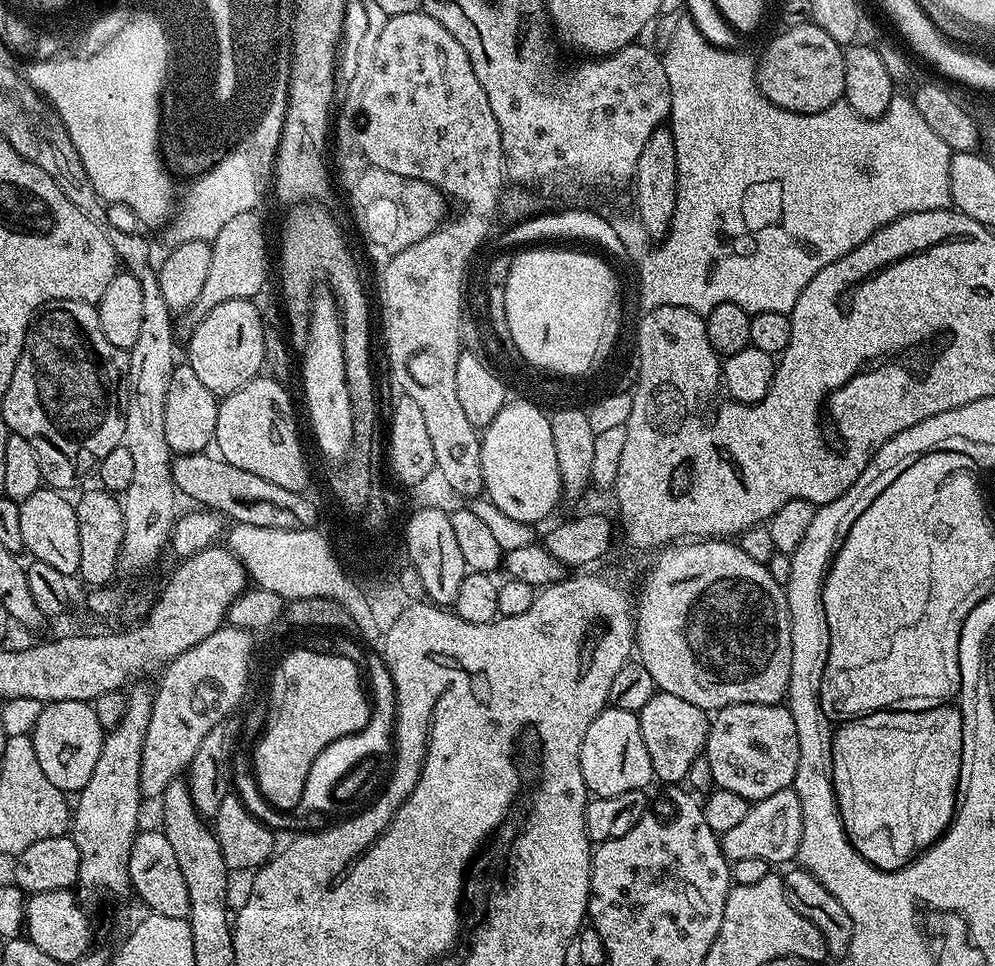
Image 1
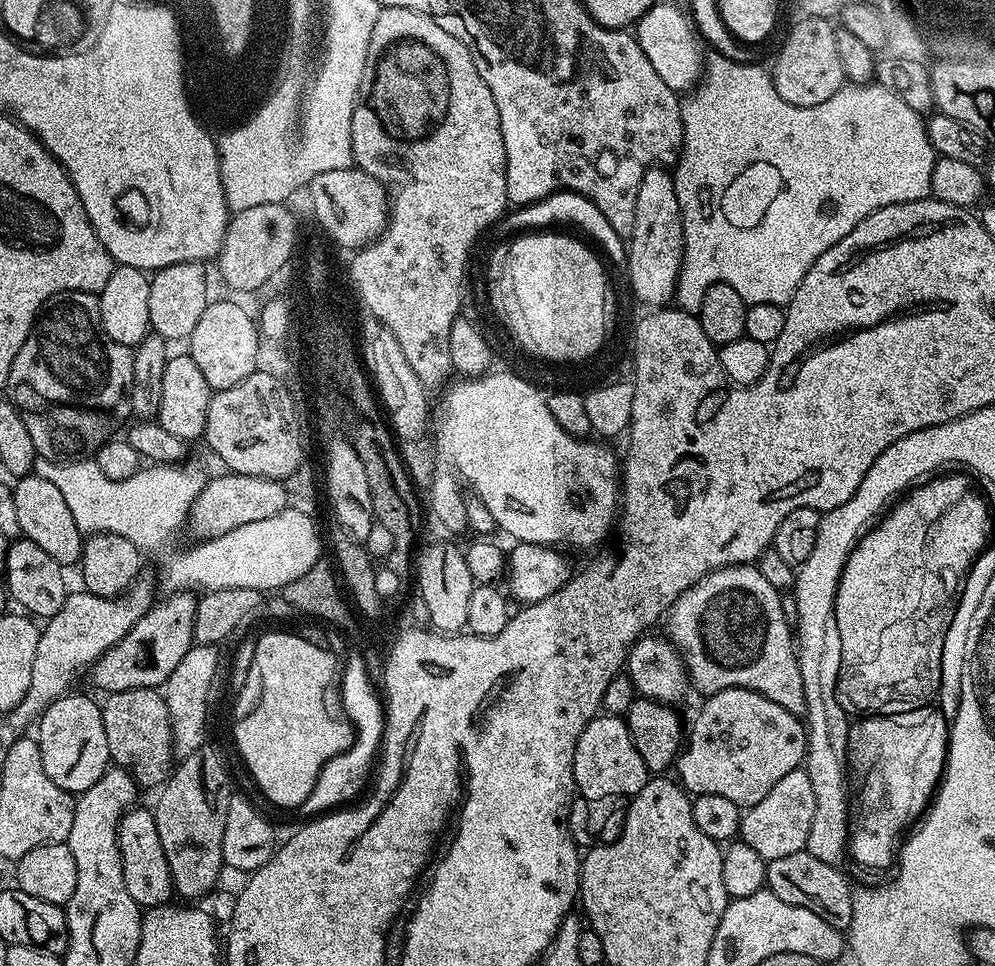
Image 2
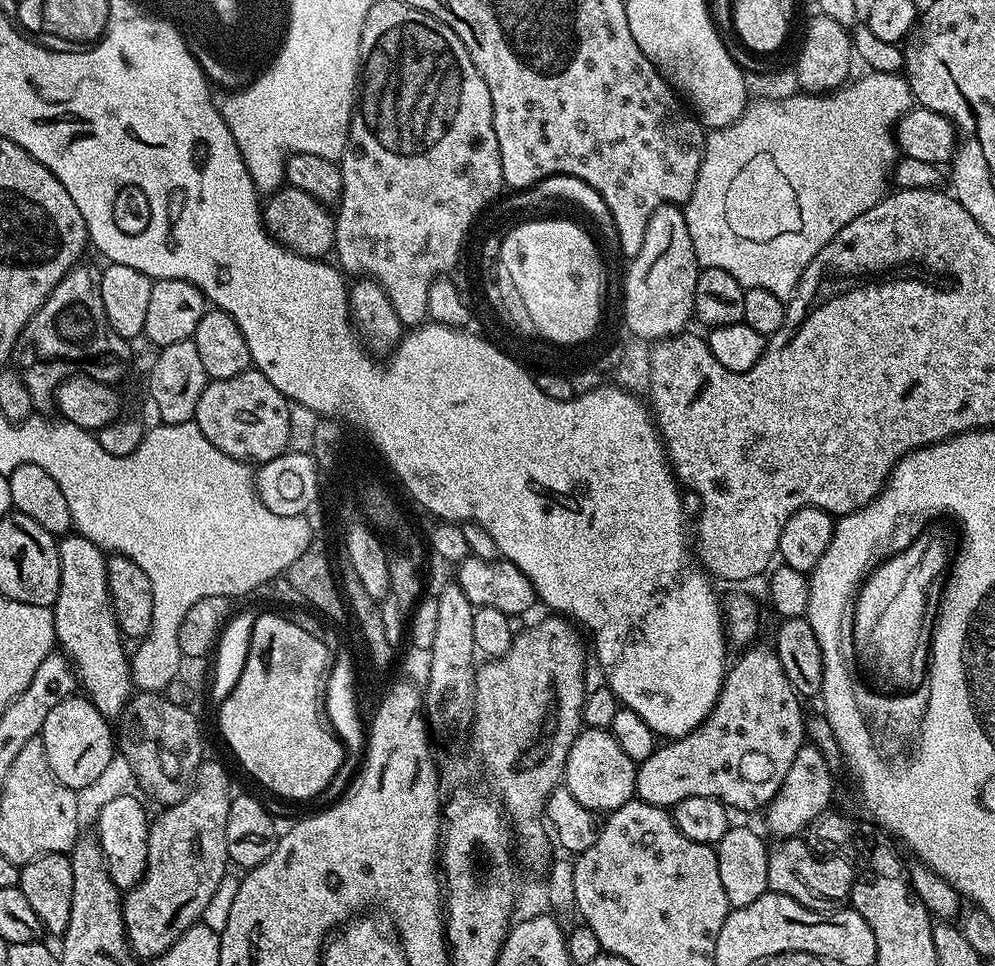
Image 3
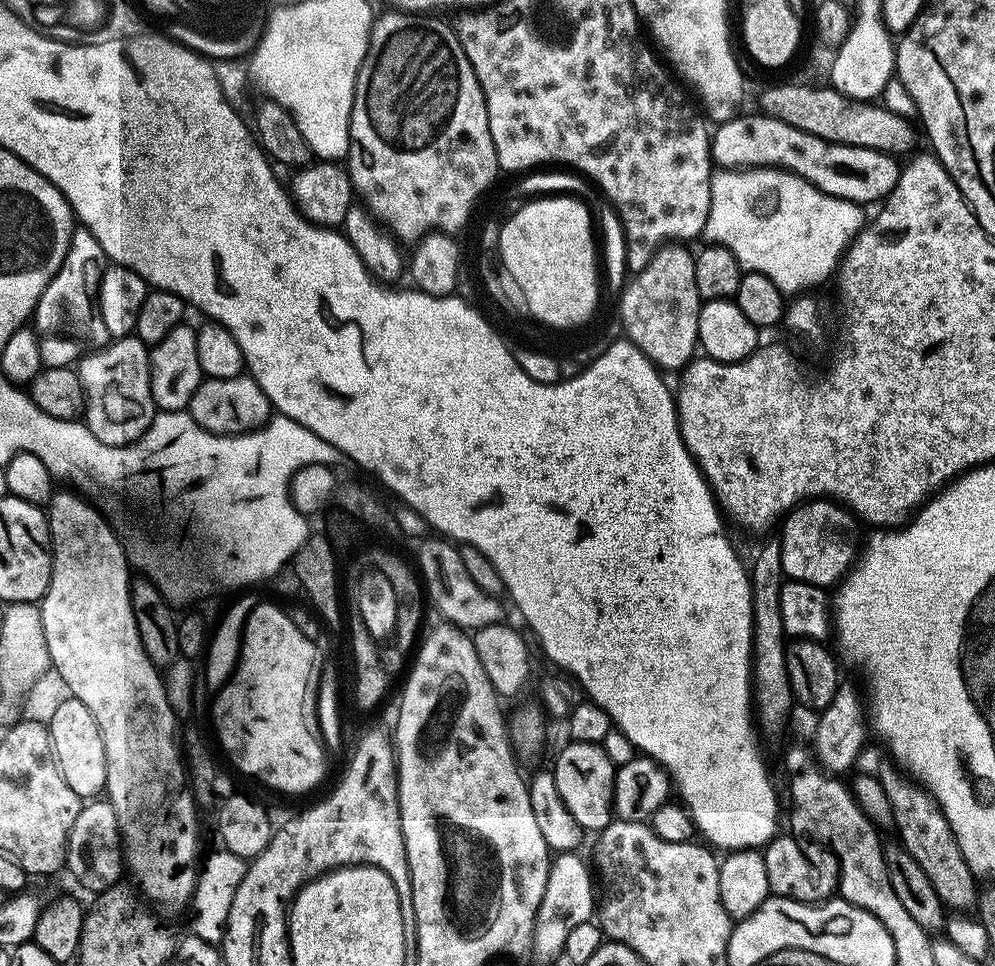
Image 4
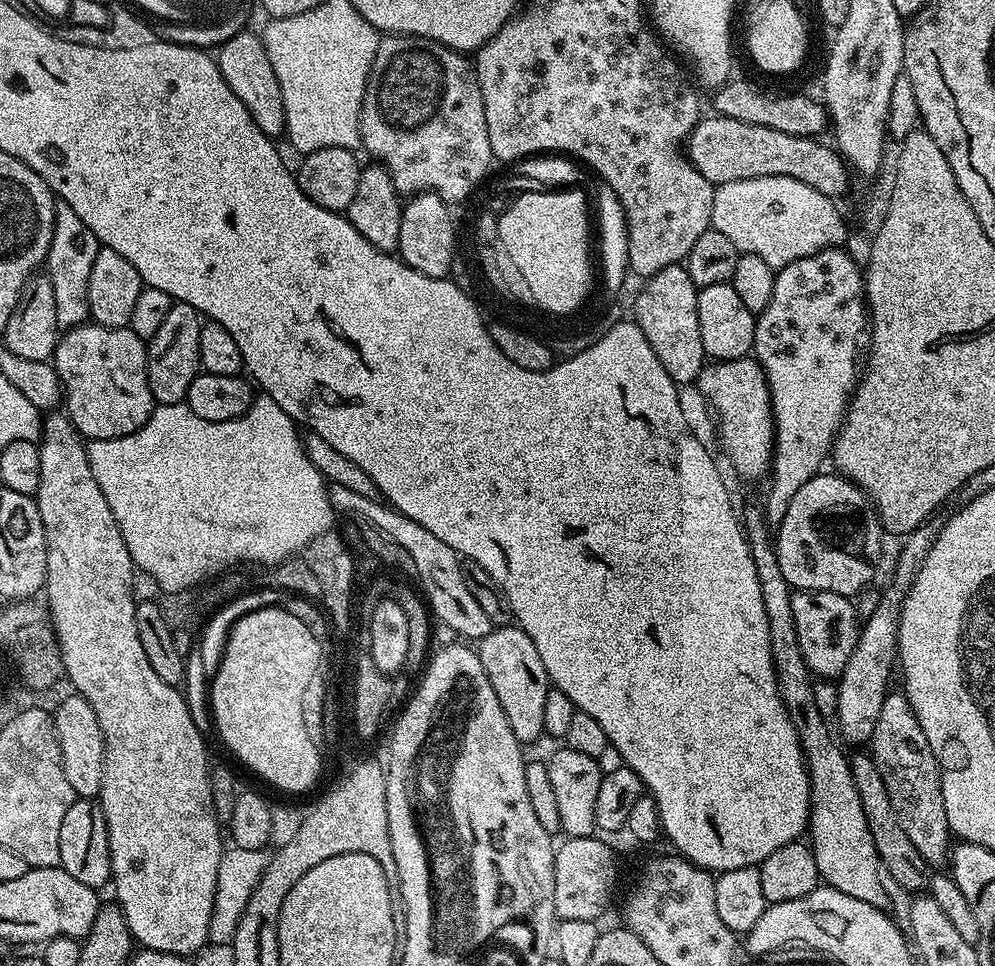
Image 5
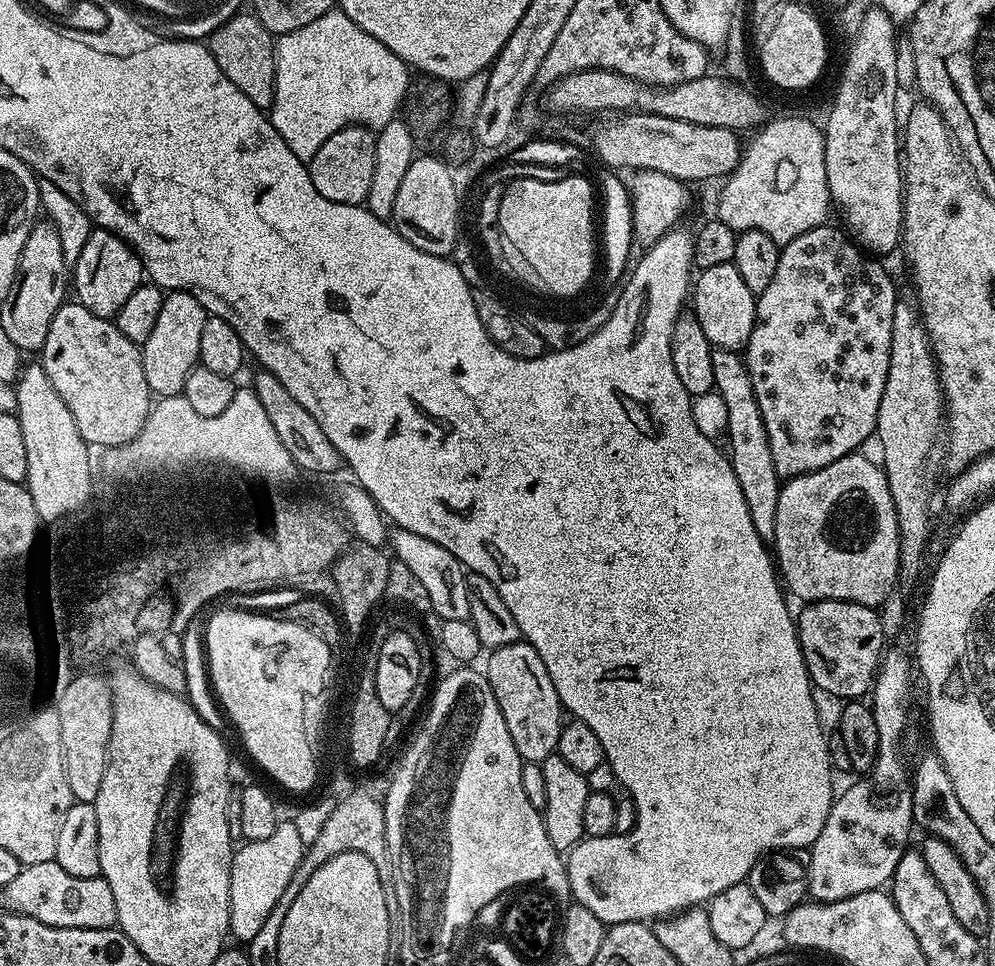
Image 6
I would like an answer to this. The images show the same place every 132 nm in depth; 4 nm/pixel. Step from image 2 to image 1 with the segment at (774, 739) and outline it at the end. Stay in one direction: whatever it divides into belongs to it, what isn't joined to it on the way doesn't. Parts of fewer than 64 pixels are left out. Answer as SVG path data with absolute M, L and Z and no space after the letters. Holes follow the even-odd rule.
M783 703L726 706L711 717L703 755L710 762L715 787L742 794L742 798L749 802L770 798L770 794L791 788L794 782L794 774L798 770L798 729L794 726L790 710Z

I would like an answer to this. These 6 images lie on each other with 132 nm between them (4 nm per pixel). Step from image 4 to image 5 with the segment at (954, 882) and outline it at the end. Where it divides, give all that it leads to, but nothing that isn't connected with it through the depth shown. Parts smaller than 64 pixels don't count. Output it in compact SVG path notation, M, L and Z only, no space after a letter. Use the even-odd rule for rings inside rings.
M889 691L883 700L868 750L882 775L894 814L902 830L909 835L910 842L930 866L945 863L951 853L952 835L945 799L942 798L940 764L903 691Z

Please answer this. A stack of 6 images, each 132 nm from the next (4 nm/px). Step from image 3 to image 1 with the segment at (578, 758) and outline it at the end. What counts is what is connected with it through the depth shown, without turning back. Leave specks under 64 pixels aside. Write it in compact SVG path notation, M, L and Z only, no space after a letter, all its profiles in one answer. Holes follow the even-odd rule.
M611 706L602 709L598 718L594 718L594 722L590 722L590 726L586 726L586 738L582 738L580 765L582 766L582 778L593 797L626 794L626 790L647 789L649 787L647 784L653 783L654 777L650 754L646 754L646 742L642 742L639 715L630 710L618 710Z

